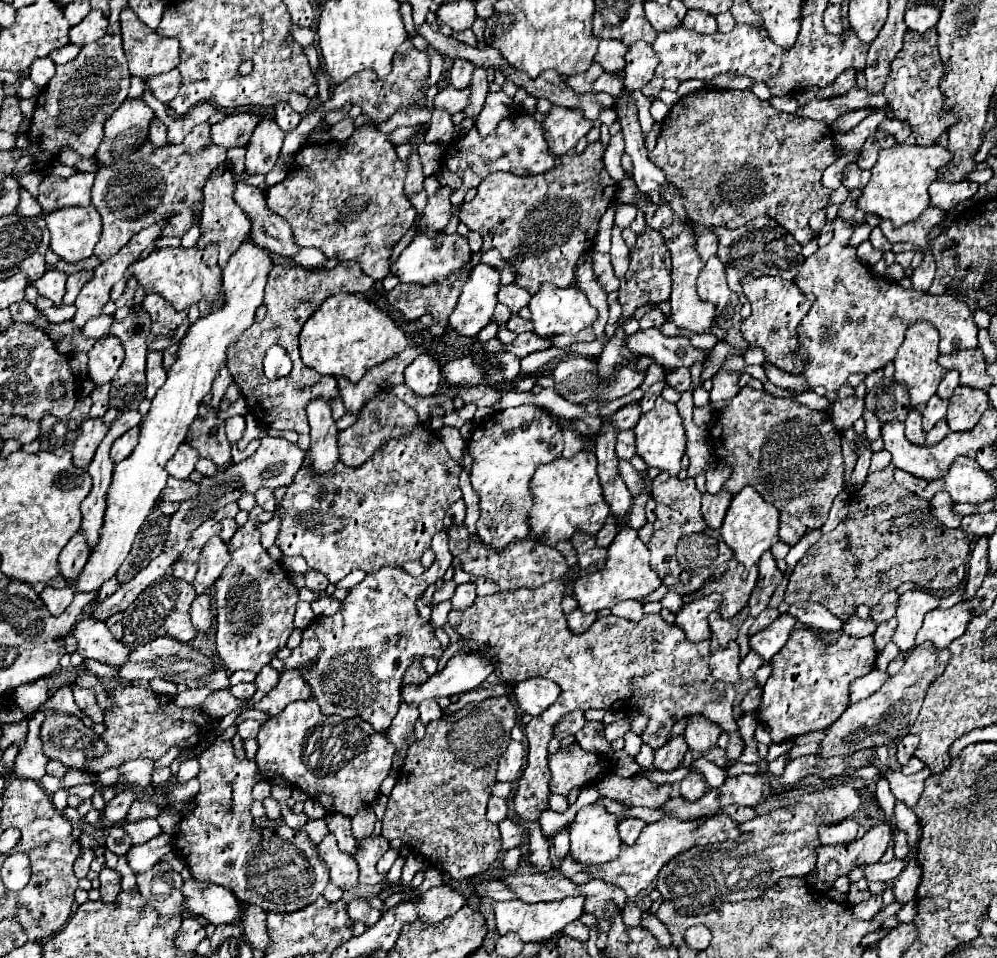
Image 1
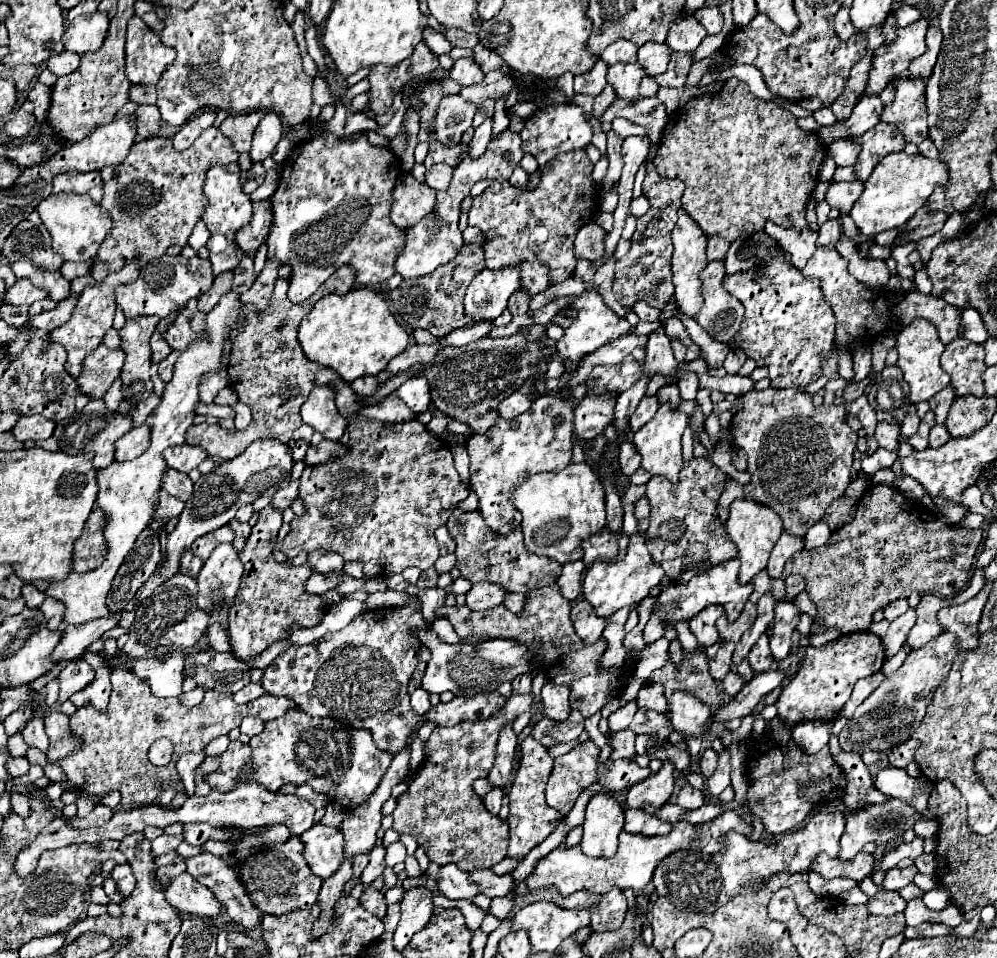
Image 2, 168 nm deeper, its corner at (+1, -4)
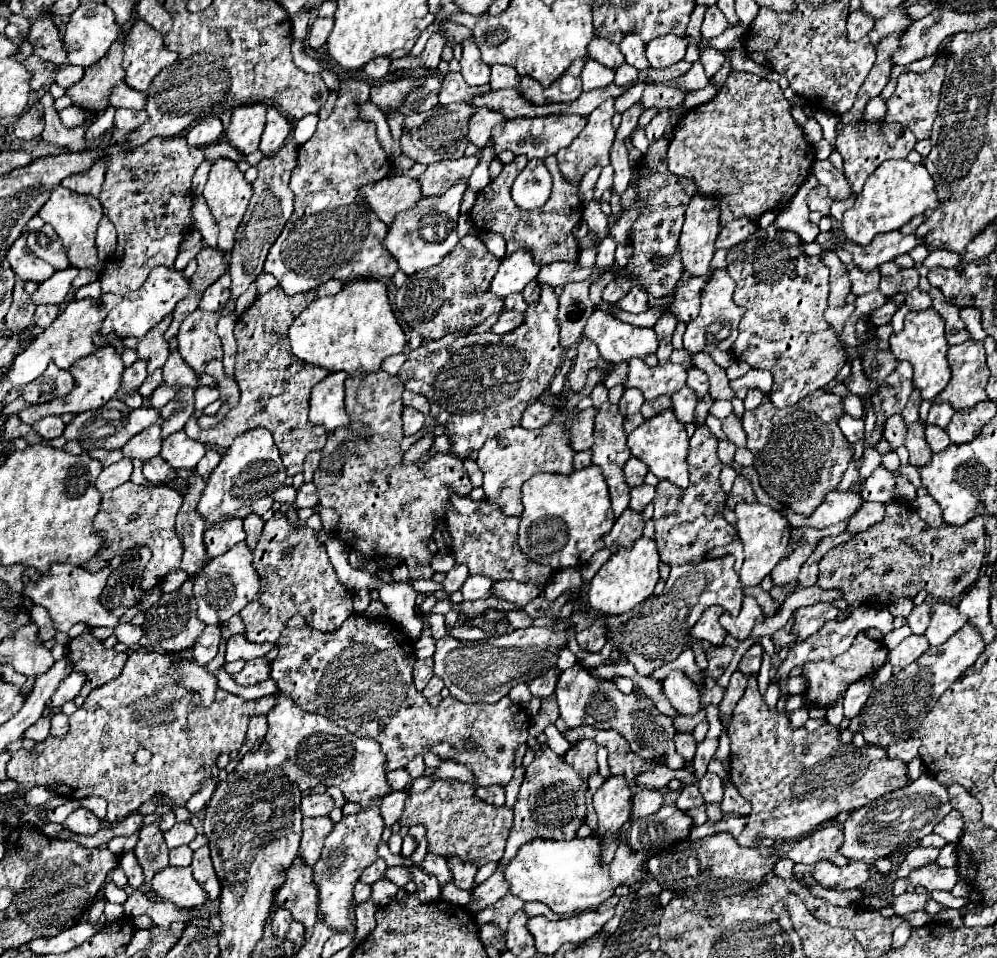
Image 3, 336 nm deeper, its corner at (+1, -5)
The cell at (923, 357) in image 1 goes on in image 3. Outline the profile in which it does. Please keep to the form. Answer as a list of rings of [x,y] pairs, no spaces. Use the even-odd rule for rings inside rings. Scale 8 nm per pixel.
[[[931,307],[925,311],[909,311],[905,317],[905,327],[901,333],[891,335],[891,351],[897,359],[905,359],[913,365],[913,385],[921,391],[923,399],[933,401],[949,383],[951,367],[947,363],[947,349],[949,343],[943,333],[945,321],[941,315]]]

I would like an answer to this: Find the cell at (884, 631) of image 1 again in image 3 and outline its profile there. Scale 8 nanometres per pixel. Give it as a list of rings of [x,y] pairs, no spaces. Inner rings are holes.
[[[925,601],[925,603],[919,605],[919,607],[913,607],[911,615],[907,617],[907,625],[911,627],[913,633],[921,635],[921,633],[927,629],[927,625],[929,625],[929,613],[931,613],[929,601]]]

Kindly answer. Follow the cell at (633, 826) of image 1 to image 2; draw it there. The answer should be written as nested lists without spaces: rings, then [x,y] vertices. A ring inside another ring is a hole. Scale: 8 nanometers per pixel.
[[[631,808],[625,810],[625,830],[631,834],[661,836],[661,834],[669,834],[671,828],[673,828],[671,822],[665,822],[643,810],[631,810]]]

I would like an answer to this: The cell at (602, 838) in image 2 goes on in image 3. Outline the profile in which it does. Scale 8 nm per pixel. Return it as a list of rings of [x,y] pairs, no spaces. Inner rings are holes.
[[[623,775],[609,777],[593,795],[593,807],[597,813],[597,833],[593,833],[599,839],[605,839],[609,835],[615,835],[621,831],[621,827],[629,821],[631,817],[631,791],[627,787],[627,781]]]

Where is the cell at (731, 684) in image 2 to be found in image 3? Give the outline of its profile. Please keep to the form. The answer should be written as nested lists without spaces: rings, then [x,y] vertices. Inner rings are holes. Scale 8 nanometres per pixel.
[[[715,685],[713,689],[705,689],[705,691],[701,693],[701,703],[703,703],[703,705],[709,705],[709,703],[719,705],[721,699],[723,699],[723,695],[725,695],[725,689],[723,689],[721,685]]]

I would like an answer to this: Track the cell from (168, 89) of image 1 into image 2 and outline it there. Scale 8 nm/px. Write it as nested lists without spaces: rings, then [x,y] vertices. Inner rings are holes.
[[[131,86],[129,88],[129,100],[135,104],[155,104],[157,102],[157,90],[155,90],[155,86]]]

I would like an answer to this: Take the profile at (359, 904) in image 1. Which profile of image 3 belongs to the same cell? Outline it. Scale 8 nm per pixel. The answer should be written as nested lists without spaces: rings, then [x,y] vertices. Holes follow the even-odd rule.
[[[383,877],[383,879],[379,879],[377,883],[371,885],[371,901],[377,907],[385,907],[385,905],[389,905],[395,899],[397,891],[399,891],[399,887]]]

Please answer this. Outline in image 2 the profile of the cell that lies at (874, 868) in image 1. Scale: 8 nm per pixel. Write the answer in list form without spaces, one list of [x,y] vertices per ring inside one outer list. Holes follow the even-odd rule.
[[[911,866],[911,868],[905,868],[905,870],[893,868],[893,870],[887,872],[883,886],[885,886],[887,890],[901,890],[901,888],[905,888],[907,884],[913,882],[913,878],[915,878],[917,872],[919,872],[917,866]]]

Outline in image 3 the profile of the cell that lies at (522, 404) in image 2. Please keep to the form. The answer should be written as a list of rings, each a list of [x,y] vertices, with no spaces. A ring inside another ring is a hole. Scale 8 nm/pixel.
[[[537,401],[537,403],[529,405],[529,407],[523,411],[521,427],[525,427],[525,429],[537,429],[537,427],[545,425],[545,423],[551,419],[551,413],[553,413],[553,407],[543,405],[541,401]]]

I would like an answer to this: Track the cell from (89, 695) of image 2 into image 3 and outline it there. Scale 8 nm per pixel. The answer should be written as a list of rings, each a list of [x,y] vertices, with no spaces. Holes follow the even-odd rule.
[[[89,629],[77,639],[71,639],[69,645],[77,645],[77,653],[79,653],[75,657],[75,671],[83,671],[87,675],[83,689],[73,699],[75,705],[81,707],[93,689],[119,677],[128,655],[124,652],[117,652],[115,649],[105,649],[99,639],[89,635]]]

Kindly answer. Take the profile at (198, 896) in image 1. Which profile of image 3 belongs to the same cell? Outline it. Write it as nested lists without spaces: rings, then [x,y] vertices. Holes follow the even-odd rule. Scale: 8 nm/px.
[[[165,867],[153,877],[151,889],[179,909],[201,909],[207,901],[203,887],[191,875],[191,867]]]

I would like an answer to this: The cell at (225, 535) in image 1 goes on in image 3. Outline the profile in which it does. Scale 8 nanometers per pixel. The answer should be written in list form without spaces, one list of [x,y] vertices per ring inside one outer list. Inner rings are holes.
[[[247,515],[247,517],[243,519],[243,529],[245,529],[245,533],[247,533],[245,543],[247,543],[247,547],[253,551],[255,545],[257,545],[257,539],[259,539],[259,535],[261,535],[261,529],[263,529],[261,517],[257,517],[257,515]]]

